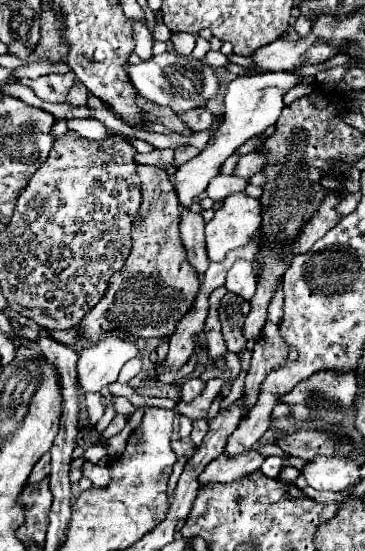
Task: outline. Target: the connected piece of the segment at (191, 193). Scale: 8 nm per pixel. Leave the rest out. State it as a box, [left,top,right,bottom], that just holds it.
[174,68,304,206]

